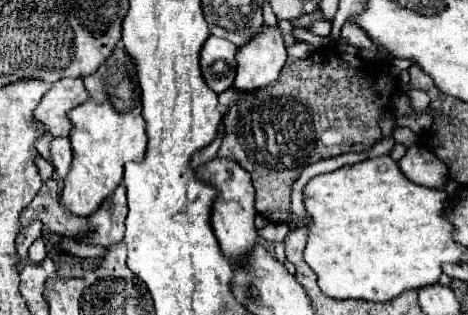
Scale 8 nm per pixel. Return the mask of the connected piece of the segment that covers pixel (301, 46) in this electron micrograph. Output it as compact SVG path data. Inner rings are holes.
M299 41L287 48L288 56L299 59L308 58L314 51L314 48L307 42Z

